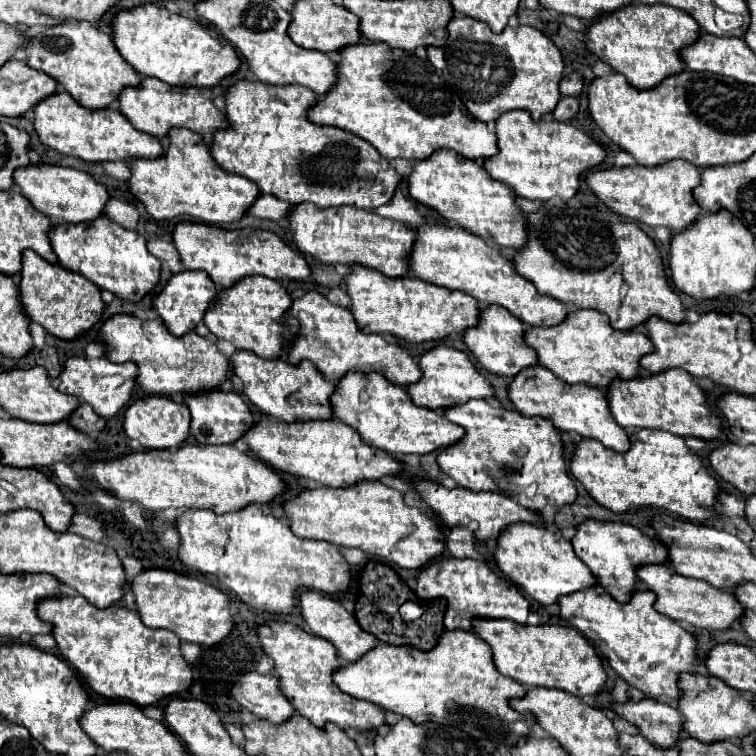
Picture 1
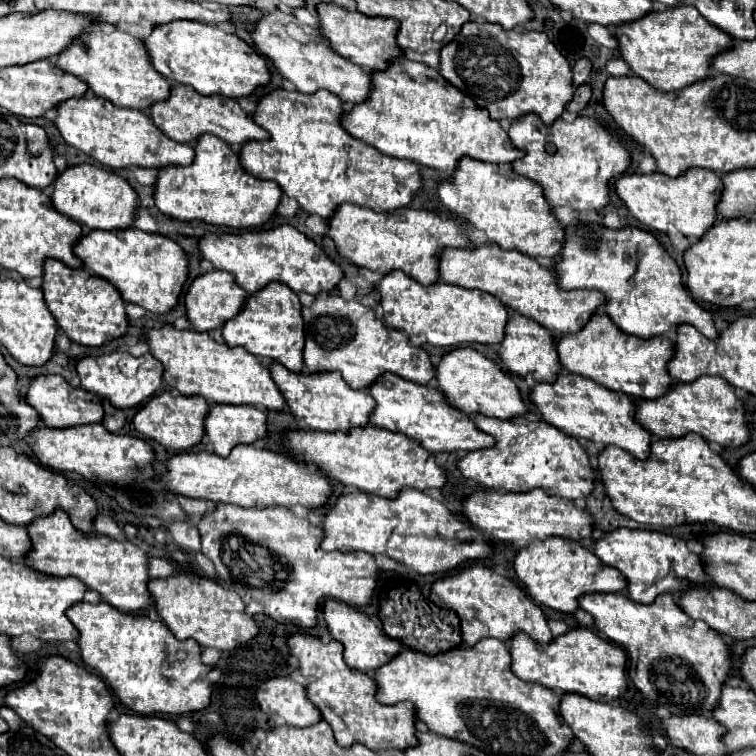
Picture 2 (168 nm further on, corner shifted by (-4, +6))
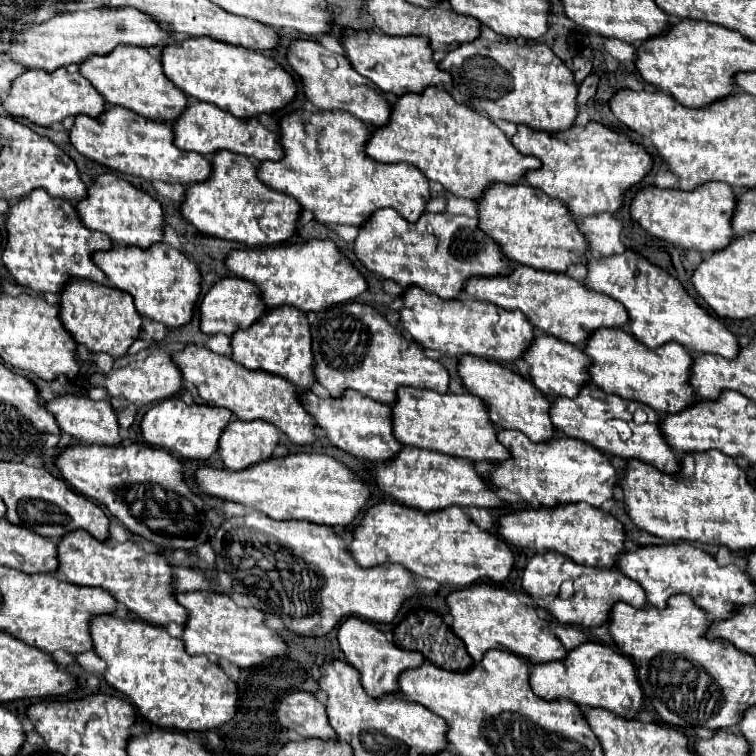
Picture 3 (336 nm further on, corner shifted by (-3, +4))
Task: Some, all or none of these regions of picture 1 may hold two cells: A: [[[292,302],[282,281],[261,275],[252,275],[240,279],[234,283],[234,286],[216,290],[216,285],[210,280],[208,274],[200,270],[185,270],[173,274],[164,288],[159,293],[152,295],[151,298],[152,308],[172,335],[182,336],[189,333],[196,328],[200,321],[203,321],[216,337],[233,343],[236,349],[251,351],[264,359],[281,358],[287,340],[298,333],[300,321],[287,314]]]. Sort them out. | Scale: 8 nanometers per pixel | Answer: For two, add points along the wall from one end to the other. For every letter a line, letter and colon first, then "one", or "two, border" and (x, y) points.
A: two, border (219, 290), (204, 312), (203, 320)

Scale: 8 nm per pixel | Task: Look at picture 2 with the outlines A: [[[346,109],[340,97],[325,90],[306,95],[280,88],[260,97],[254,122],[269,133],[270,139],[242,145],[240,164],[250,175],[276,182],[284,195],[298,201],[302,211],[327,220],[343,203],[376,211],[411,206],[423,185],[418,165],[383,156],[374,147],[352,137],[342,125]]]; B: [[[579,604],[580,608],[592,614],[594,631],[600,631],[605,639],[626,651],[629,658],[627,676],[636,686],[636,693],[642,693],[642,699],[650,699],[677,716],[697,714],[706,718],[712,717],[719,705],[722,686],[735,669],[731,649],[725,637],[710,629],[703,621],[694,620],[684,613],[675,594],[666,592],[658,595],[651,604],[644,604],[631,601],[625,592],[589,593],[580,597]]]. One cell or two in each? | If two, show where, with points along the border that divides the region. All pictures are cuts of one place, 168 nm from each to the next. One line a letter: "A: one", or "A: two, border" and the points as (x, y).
A: one
B: one

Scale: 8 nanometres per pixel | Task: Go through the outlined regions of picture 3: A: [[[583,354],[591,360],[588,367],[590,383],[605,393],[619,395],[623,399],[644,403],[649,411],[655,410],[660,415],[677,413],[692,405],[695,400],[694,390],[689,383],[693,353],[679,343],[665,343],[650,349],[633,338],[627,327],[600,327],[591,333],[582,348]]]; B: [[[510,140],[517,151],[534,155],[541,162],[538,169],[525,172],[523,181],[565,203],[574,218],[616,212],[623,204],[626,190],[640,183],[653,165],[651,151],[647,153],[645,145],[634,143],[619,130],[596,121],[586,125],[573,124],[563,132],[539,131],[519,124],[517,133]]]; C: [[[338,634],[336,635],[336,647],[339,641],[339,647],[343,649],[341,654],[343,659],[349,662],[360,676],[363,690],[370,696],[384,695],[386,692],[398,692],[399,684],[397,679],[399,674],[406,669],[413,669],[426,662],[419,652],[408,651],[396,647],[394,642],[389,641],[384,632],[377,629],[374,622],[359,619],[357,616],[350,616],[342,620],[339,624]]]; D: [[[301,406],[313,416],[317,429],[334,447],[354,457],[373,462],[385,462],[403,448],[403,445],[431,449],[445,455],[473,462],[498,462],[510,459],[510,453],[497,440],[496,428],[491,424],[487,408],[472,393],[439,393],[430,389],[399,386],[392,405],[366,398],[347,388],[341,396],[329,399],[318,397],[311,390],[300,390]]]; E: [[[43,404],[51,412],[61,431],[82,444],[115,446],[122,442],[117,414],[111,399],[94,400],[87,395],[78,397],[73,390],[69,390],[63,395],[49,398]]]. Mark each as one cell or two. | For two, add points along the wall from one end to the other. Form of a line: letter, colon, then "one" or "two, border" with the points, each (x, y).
A: one
B: one
C: one
D: two, border (391, 406), (390, 423), (392, 434), (403, 444)
E: one

